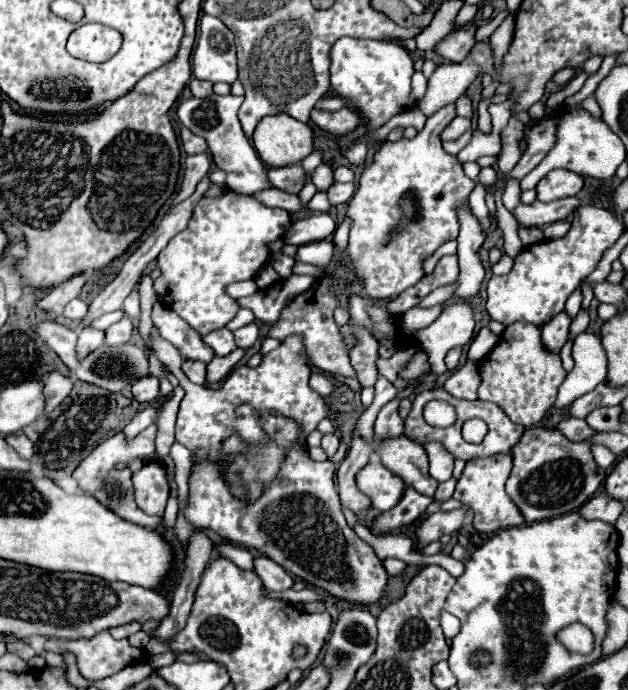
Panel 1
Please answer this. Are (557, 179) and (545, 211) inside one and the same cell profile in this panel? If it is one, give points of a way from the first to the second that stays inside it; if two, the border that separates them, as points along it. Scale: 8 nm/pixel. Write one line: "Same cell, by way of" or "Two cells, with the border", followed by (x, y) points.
Two cells, with the border (537, 199), (540, 200), (540, 202), (552, 202), (552, 200), (559, 200), (560, 198), (576, 197)

